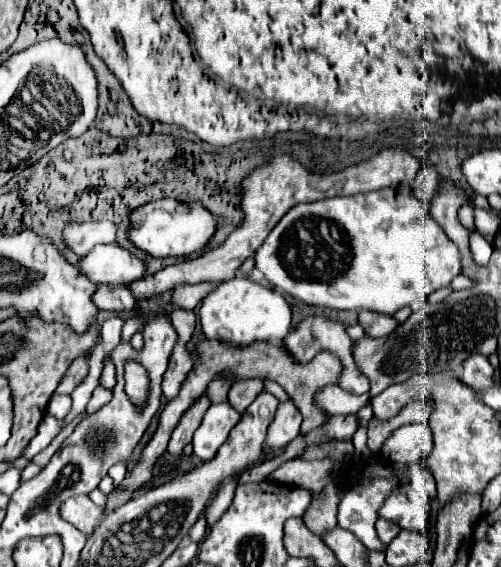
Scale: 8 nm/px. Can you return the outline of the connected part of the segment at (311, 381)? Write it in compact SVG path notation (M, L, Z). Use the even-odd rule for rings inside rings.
M205 339L201 341L195 351L193 351L193 357L195 357L195 363L193 363L193 369L189 371L187 379L183 381L181 385L181 391L177 397L173 397L171 401L165 403L161 415L159 415L159 423L157 423L157 429L151 437L151 441L145 445L139 461L133 465L131 471L127 471L125 479L121 481L119 487L115 487L109 495L107 495L107 505L105 505L105 511L103 513L111 513L111 509L119 507L119 505L125 505L129 499L135 497L137 491L141 491L145 487L145 483L151 481L153 477L153 467L157 463L157 459L167 451L167 443L169 443L169 437L175 429L175 425L179 423L179 417L183 417L183 413L207 391L207 385L221 373L231 373L231 379L233 381L239 381L239 379L269 379L269 381L275 381L279 383L293 399L293 403L299 407L299 411L303 416L303 422L301 425L301 435L307 435L309 431L321 427L327 419L327 415L321 411L314 404L315 391L319 391L321 387L325 385L331 385L331 383L337 383L339 375L341 375L341 363L339 359L333 355L333 353L319 353L313 361L309 363L299 363L291 357L291 353L285 353L287 349L283 349L283 343L269 343L269 341L255 341L247 347L235 347L235 345L229 345L229 343L223 343L223 341L217 341L217 339Z

